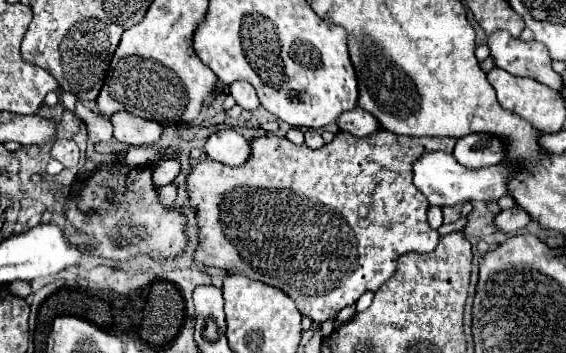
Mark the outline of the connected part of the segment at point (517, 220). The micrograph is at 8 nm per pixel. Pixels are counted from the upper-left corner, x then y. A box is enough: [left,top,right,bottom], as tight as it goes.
[495,206,531,232]

